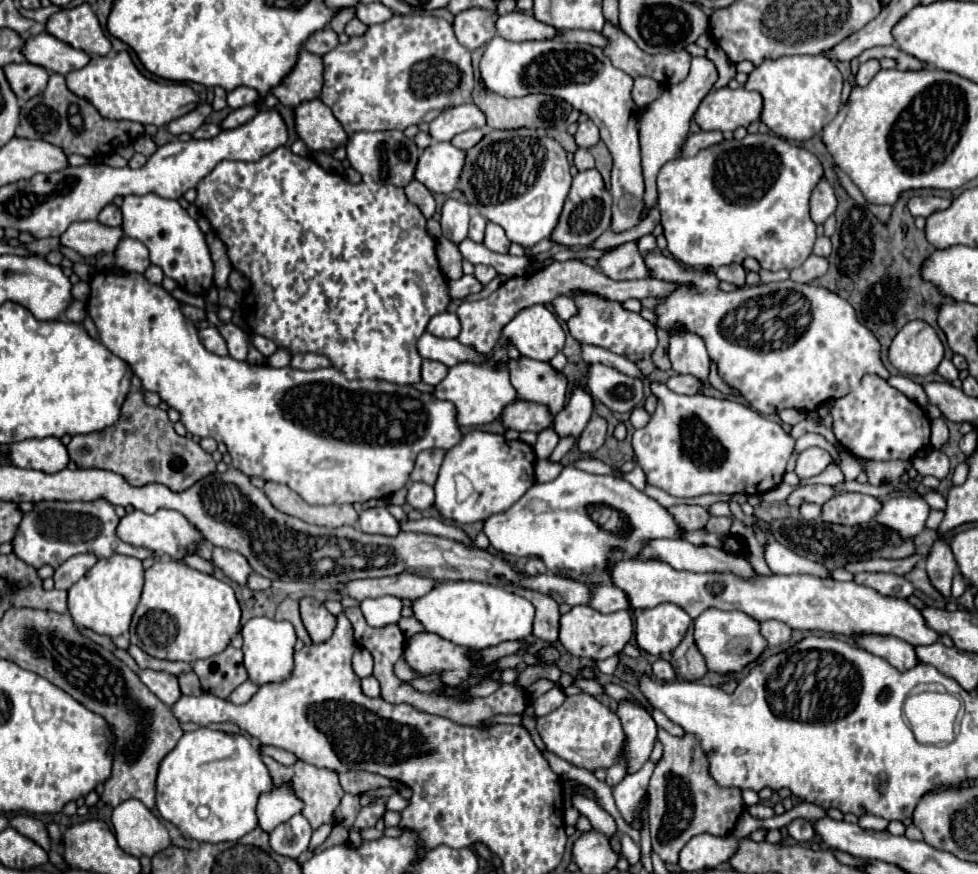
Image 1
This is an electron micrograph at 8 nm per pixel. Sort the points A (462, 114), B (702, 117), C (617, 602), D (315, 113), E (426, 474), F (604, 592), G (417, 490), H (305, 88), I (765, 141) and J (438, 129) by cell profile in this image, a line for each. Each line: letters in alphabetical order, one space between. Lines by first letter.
A J
B
C F
D
E
G
H
I

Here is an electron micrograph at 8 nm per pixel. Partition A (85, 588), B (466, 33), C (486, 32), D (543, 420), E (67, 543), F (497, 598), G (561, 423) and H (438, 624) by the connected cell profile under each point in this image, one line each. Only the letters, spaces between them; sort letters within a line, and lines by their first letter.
A
B C
D
E
F H
G

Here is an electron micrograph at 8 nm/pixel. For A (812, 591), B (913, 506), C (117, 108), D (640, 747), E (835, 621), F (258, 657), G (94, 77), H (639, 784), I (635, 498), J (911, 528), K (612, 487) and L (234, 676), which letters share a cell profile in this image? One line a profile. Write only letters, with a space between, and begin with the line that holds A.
A E
B J
C G
D
F
H
I K
L

